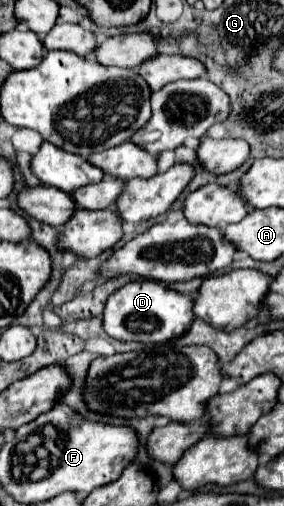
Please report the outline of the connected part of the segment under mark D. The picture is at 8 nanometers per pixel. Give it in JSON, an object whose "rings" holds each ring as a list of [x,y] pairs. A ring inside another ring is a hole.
{"rings":[[[131,281],[117,289],[105,303],[103,329],[117,341],[141,341],[141,343],[165,343],[181,337],[193,321],[193,299],[169,289],[157,281]]]}

